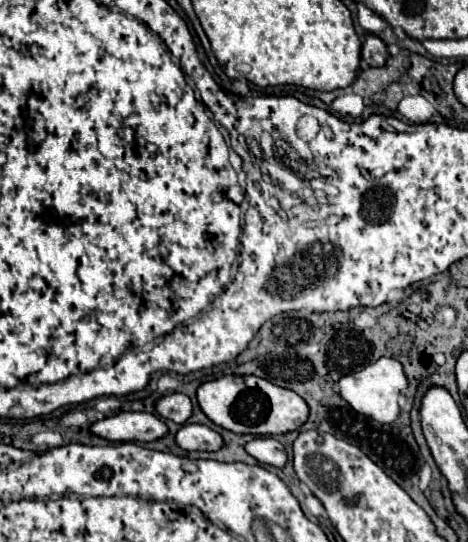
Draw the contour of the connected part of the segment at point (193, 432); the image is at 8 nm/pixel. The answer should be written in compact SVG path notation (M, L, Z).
M186 424L178 430L176 442L182 450L196 450L196 452L216 452L224 446L224 440L218 432L202 424Z

